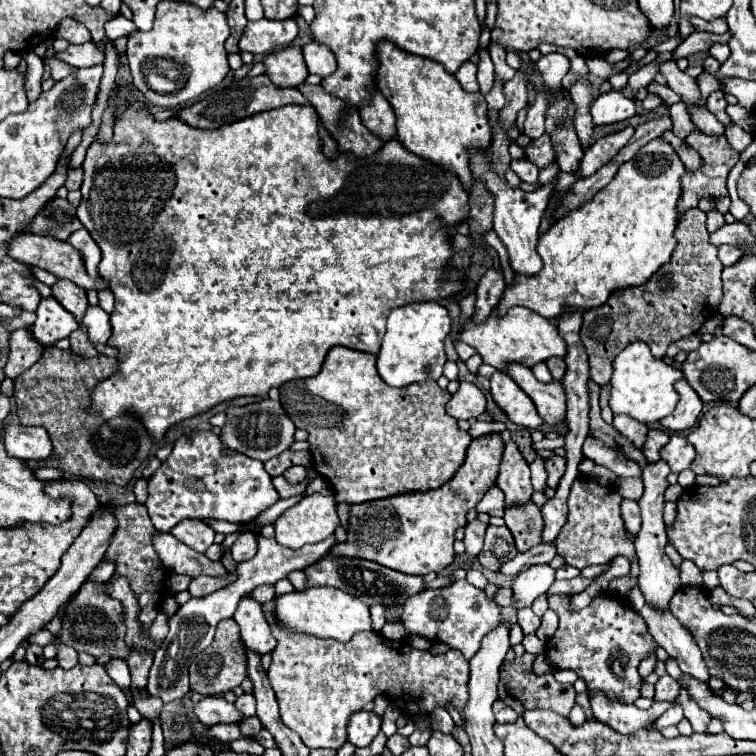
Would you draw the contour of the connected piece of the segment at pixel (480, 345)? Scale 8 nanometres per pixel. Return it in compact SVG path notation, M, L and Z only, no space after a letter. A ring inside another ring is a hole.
M511 308L505 316L491 314L489 320L479 326L469 320L461 330L461 338L469 346L475 346L485 364L491 364L499 372L507 372L507 366L511 362L533 368L535 364L545 362L547 358L563 358L567 354L567 346L559 336L557 326L543 316L529 312L527 308Z

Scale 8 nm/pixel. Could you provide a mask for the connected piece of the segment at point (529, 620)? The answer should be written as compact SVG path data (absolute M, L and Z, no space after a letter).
M523 608L517 612L519 616L519 626L523 628L525 634L531 634L531 632L537 632L537 628L541 626L541 618L535 616L535 612L531 608Z

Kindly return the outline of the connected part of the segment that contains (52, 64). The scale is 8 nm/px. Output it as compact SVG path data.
M49 58L47 64L49 64L49 68L51 68L51 78L53 78L55 82L59 82L59 80L63 80L63 78L67 78L67 76L75 76L75 72L77 72L75 68L67 66L65 62L59 62L57 58Z

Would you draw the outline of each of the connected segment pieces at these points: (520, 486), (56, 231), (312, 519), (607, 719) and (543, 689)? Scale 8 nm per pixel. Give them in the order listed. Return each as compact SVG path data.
M515 442L505 444L497 486L505 494L505 508L521 506L531 500L533 486L531 486L529 464L525 462L521 452L517 450Z
M55 198L35 216L35 222L31 222L29 230L39 236L67 240L79 228L83 228L83 224L75 214L75 206L71 206L67 200Z
M333 494L303 496L299 504L281 514L275 522L277 542L287 548L301 548L325 540L339 526L337 500Z
M589 692L589 702L591 702L593 716L599 722L611 726L613 730L619 730L621 734L631 734L635 730L647 728L649 722L653 722L669 706L673 706L671 702L655 702L649 710L639 710L633 704L621 704L615 700L607 700L603 692Z
M523 654L521 658L515 658L511 662L505 662L501 666L501 680L499 680L499 700L503 700L509 708L513 708L519 716L527 710L535 708L547 708L561 716L569 716L573 704L575 704L575 690L571 684L559 684L553 674L535 674L533 672L533 654Z

